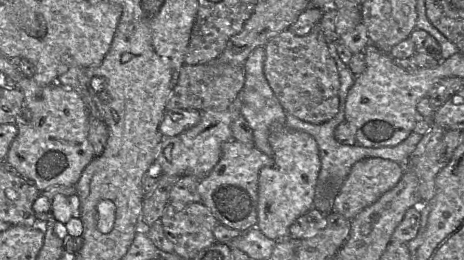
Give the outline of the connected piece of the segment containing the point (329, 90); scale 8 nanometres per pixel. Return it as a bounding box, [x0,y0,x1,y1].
[264,24,340,123]

